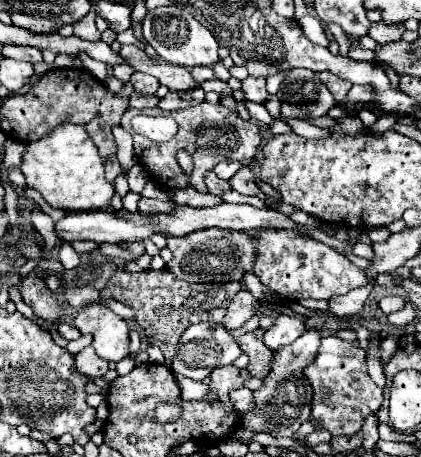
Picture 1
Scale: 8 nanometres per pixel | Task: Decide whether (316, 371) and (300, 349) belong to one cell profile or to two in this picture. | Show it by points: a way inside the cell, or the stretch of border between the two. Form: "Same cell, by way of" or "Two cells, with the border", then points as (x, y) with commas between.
Two cells, with the border (311, 415), (312, 386), (304, 375), (303, 370), (316, 357), (320, 336)

